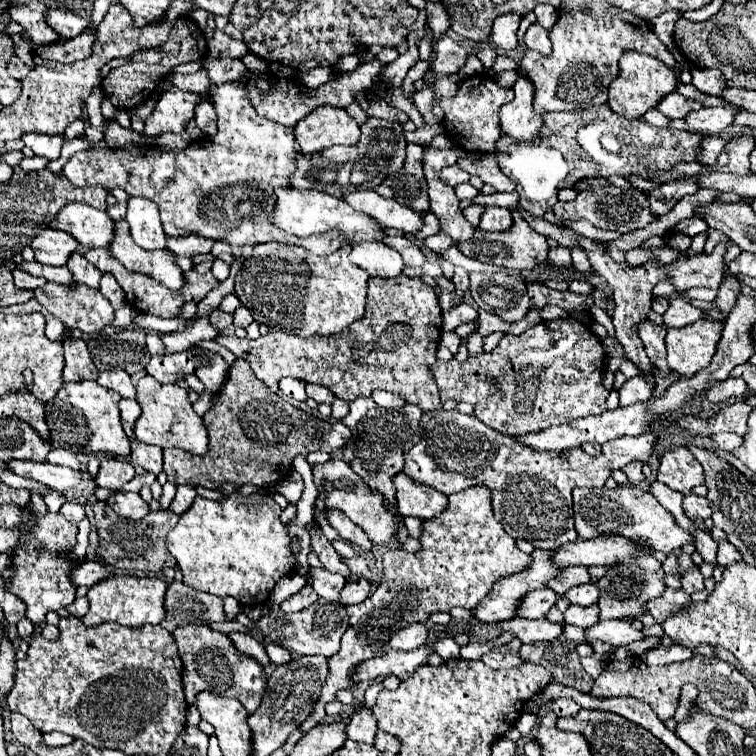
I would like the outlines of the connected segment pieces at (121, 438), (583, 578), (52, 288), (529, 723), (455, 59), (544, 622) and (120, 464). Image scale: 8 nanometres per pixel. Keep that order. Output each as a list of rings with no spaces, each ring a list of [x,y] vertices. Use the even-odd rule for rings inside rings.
[[[81,380],[81,382],[67,382],[57,394],[45,404],[45,420],[51,430],[53,442],[61,448],[75,452],[75,454],[95,454],[107,452],[115,456],[129,456],[129,438],[121,426],[119,414],[119,400],[121,396],[99,382]]]
[[[569,566],[569,568],[563,570],[563,574],[559,578],[553,578],[553,582],[549,582],[549,588],[555,590],[557,594],[565,594],[569,588],[579,586],[579,584],[589,584],[589,582],[593,582],[589,568]]]
[[[47,282],[43,288],[35,290],[35,298],[43,308],[47,308],[65,326],[79,328],[85,334],[95,334],[95,332],[103,330],[115,318],[115,310],[109,304],[109,300],[99,290],[89,290],[87,286],[81,286],[81,284],[73,290],[65,290],[65,286],[57,286],[53,282]]]
[[[522,713],[517,722],[515,722],[515,728],[519,730],[522,736],[528,735],[532,731],[536,719],[537,717],[533,714]]]
[[[443,34],[443,38],[437,42],[437,58],[433,62],[435,78],[447,78],[451,74],[457,74],[461,66],[465,66],[467,56],[469,54],[463,46],[459,46],[455,40]]]
[[[511,618],[497,622],[501,632],[513,632],[515,638],[519,638],[523,644],[533,642],[549,642],[561,634],[561,624],[551,624],[547,618],[529,620],[529,618]]]
[[[101,458],[101,470],[97,474],[97,486],[117,490],[135,476],[133,464],[119,458]]]

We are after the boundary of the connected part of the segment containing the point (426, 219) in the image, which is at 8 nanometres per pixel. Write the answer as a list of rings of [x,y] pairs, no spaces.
[[[431,211],[423,216],[423,222],[421,232],[416,234],[416,238],[419,240],[425,240],[427,237],[436,234],[440,229],[439,219]]]

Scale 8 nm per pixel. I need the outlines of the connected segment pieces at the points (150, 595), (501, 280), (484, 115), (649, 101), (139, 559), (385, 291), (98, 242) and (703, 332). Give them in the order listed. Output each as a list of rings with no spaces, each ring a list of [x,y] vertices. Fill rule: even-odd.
[[[109,576],[95,586],[89,588],[87,598],[91,608],[83,618],[85,626],[95,626],[101,622],[119,622],[125,626],[143,626],[143,624],[159,624],[165,618],[163,596],[167,584],[161,578],[135,578],[135,576]]]
[[[469,274],[471,296],[481,310],[505,322],[519,322],[531,308],[525,282],[507,274]]]
[[[487,74],[473,76],[461,82],[457,94],[453,98],[441,100],[441,108],[445,112],[445,128],[451,134],[453,142],[469,152],[495,152],[495,144],[501,138],[499,130],[499,106],[513,100],[511,88],[501,88]]]
[[[629,50],[623,54],[623,58],[619,62],[619,76],[611,82],[609,108],[629,120],[635,120],[635,118],[641,118],[647,110],[655,108],[657,102],[665,94],[673,92],[675,88],[677,88],[677,76],[669,66],[665,66],[661,60],[657,60],[649,54]]]
[[[105,502],[93,504],[93,524],[99,534],[99,548],[97,558],[113,568],[119,570],[145,570],[145,572],[161,572],[165,566],[175,566],[175,558],[165,548],[167,532],[177,524],[179,516],[161,510],[161,512],[149,512],[141,520],[125,520],[113,514],[111,506]]]
[[[407,276],[397,278],[397,282],[369,278],[365,316],[333,336],[301,338],[277,328],[257,340],[241,340],[235,334],[219,336],[219,344],[227,346],[237,358],[247,360],[255,376],[273,392],[277,392],[277,382],[283,376],[293,376],[321,384],[347,402],[369,396],[373,390],[387,390],[403,396],[405,402],[419,406],[423,412],[433,412],[441,404],[439,390],[429,374],[429,364],[437,360],[439,342],[441,308],[437,296],[421,278]]]
[[[69,204],[51,222],[51,228],[65,230],[85,248],[109,248],[115,238],[115,220],[105,210],[89,204]]]
[[[695,322],[685,328],[667,328],[667,362],[681,376],[693,376],[711,364],[721,338],[721,322]]]

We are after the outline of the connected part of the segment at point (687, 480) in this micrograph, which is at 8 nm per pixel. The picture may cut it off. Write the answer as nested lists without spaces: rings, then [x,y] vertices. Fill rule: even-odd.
[[[675,446],[661,456],[657,480],[673,490],[689,494],[693,486],[703,484],[703,468],[685,446]]]

